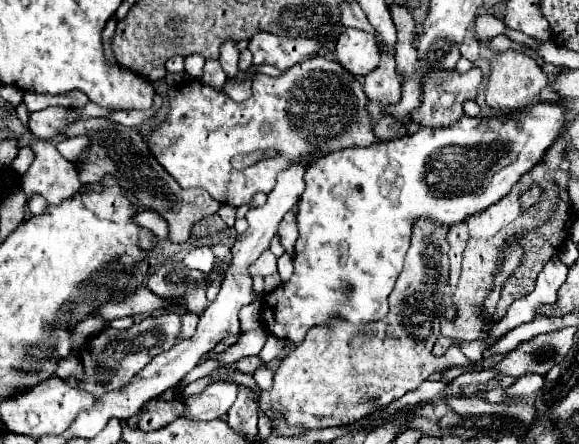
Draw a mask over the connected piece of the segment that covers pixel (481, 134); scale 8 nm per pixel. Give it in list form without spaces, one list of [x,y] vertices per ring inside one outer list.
[[[535,103],[523,109],[517,109],[513,113],[507,115],[497,115],[491,119],[483,119],[483,117],[469,117],[463,115],[461,121],[455,121],[453,125],[449,125],[449,129],[429,129],[429,127],[421,127],[417,133],[407,133],[403,137],[391,139],[391,141],[375,141],[373,145],[367,147],[349,147],[349,149],[341,149],[337,153],[329,153],[325,157],[321,157],[319,161],[315,161],[307,171],[305,171],[305,191],[299,199],[299,211],[297,211],[297,229],[299,229],[299,237],[295,241],[295,257],[293,257],[293,265],[295,271],[291,275],[289,281],[281,283],[279,287],[275,287],[271,293],[265,295],[265,305],[263,305],[263,323],[265,329],[279,337],[279,339],[289,339],[293,343],[301,343],[307,335],[307,331],[311,327],[317,325],[331,325],[331,319],[343,319],[349,323],[371,323],[371,321],[379,321],[381,317],[387,315],[389,305],[387,305],[387,297],[395,287],[395,281],[403,269],[403,261],[405,261],[405,253],[409,249],[409,239],[413,233],[413,225],[419,219],[431,219],[435,221],[435,225],[443,225],[443,227],[453,227],[461,221],[465,221],[467,217],[481,213],[483,209],[487,209],[489,205],[497,203],[499,199],[503,199],[511,187],[527,173],[531,171],[543,157],[545,149],[555,141],[555,137],[559,135],[559,131],[563,129],[563,109],[555,103]]]

